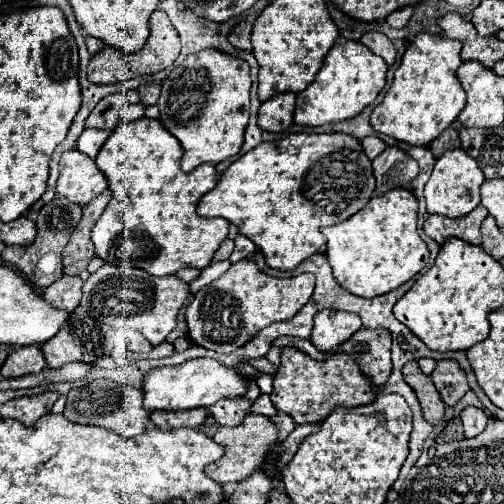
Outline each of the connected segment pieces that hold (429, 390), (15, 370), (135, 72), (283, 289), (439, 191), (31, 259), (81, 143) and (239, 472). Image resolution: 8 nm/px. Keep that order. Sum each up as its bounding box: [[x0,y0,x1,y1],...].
[[403,361,445,425],[1,345,45,379],[87,11,181,85],[185,259,315,353],[425,149,485,219],[1,195,81,287],[77,129,111,159],[205,413,277,485]]

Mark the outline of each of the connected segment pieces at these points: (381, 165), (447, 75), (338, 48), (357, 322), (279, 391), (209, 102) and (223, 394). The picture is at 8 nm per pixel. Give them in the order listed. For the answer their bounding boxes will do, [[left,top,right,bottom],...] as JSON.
[[373,147,419,195],[371,33,467,147],[295,41,387,127],[311,309,361,353],[273,347,377,425],[159,49,249,173],[143,359,249,411]]

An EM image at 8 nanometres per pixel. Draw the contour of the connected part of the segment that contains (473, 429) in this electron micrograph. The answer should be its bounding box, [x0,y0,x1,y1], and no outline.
[461,407,487,439]

